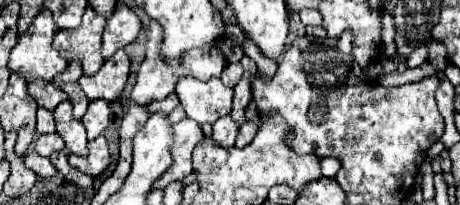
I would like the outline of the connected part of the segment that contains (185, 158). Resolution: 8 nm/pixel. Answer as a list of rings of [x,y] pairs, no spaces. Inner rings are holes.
[[[184,118],[182,122],[174,124],[172,146],[170,146],[174,164],[166,170],[166,174],[162,174],[162,178],[158,178],[158,182],[154,182],[154,188],[164,188],[170,182],[184,180],[192,172],[192,150],[202,140],[204,140],[204,134],[194,120]]]

